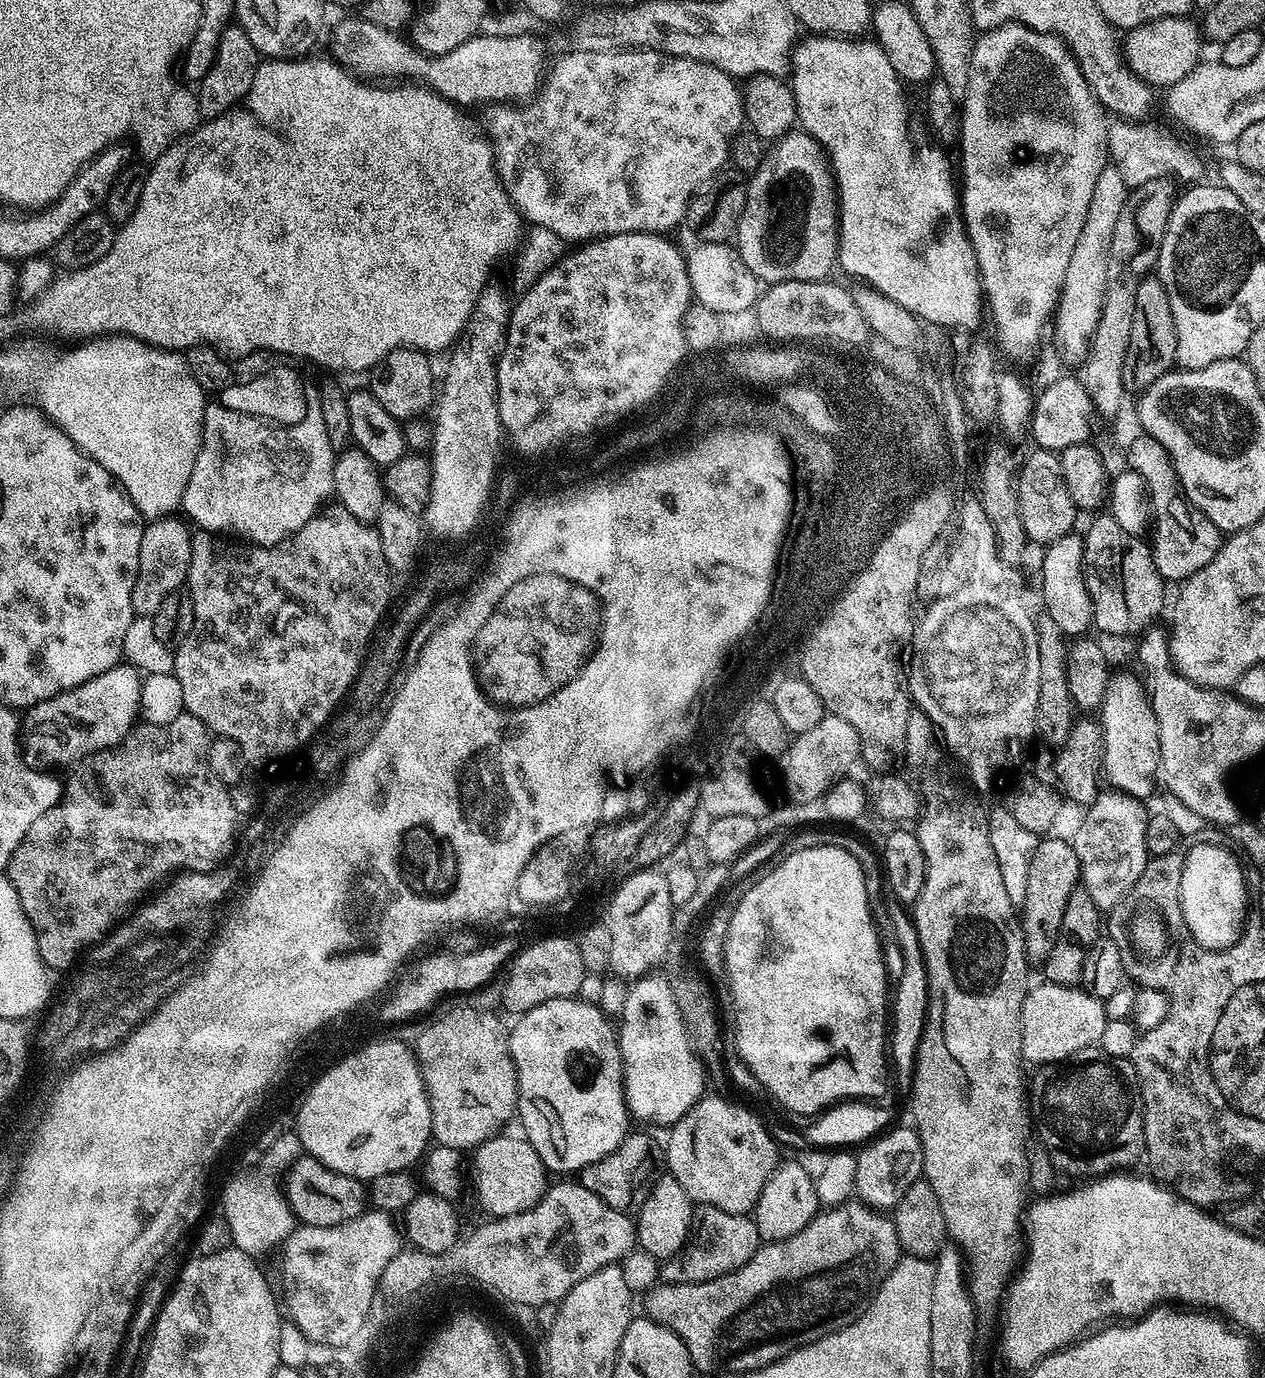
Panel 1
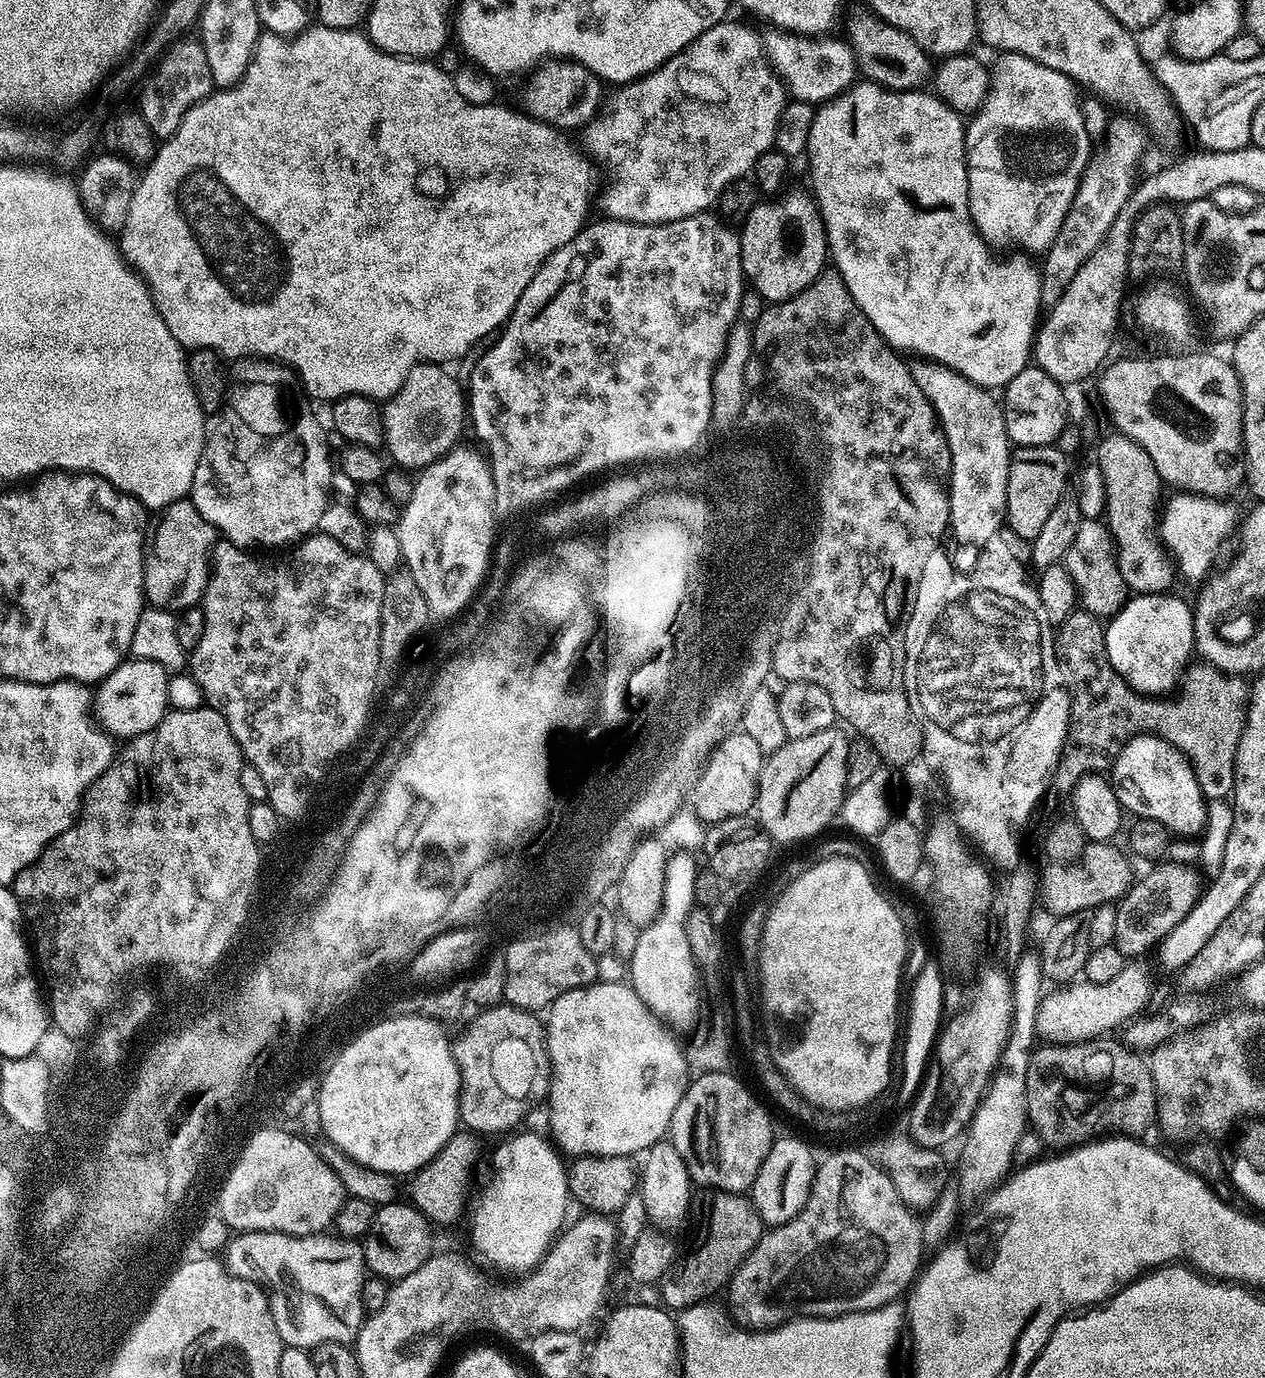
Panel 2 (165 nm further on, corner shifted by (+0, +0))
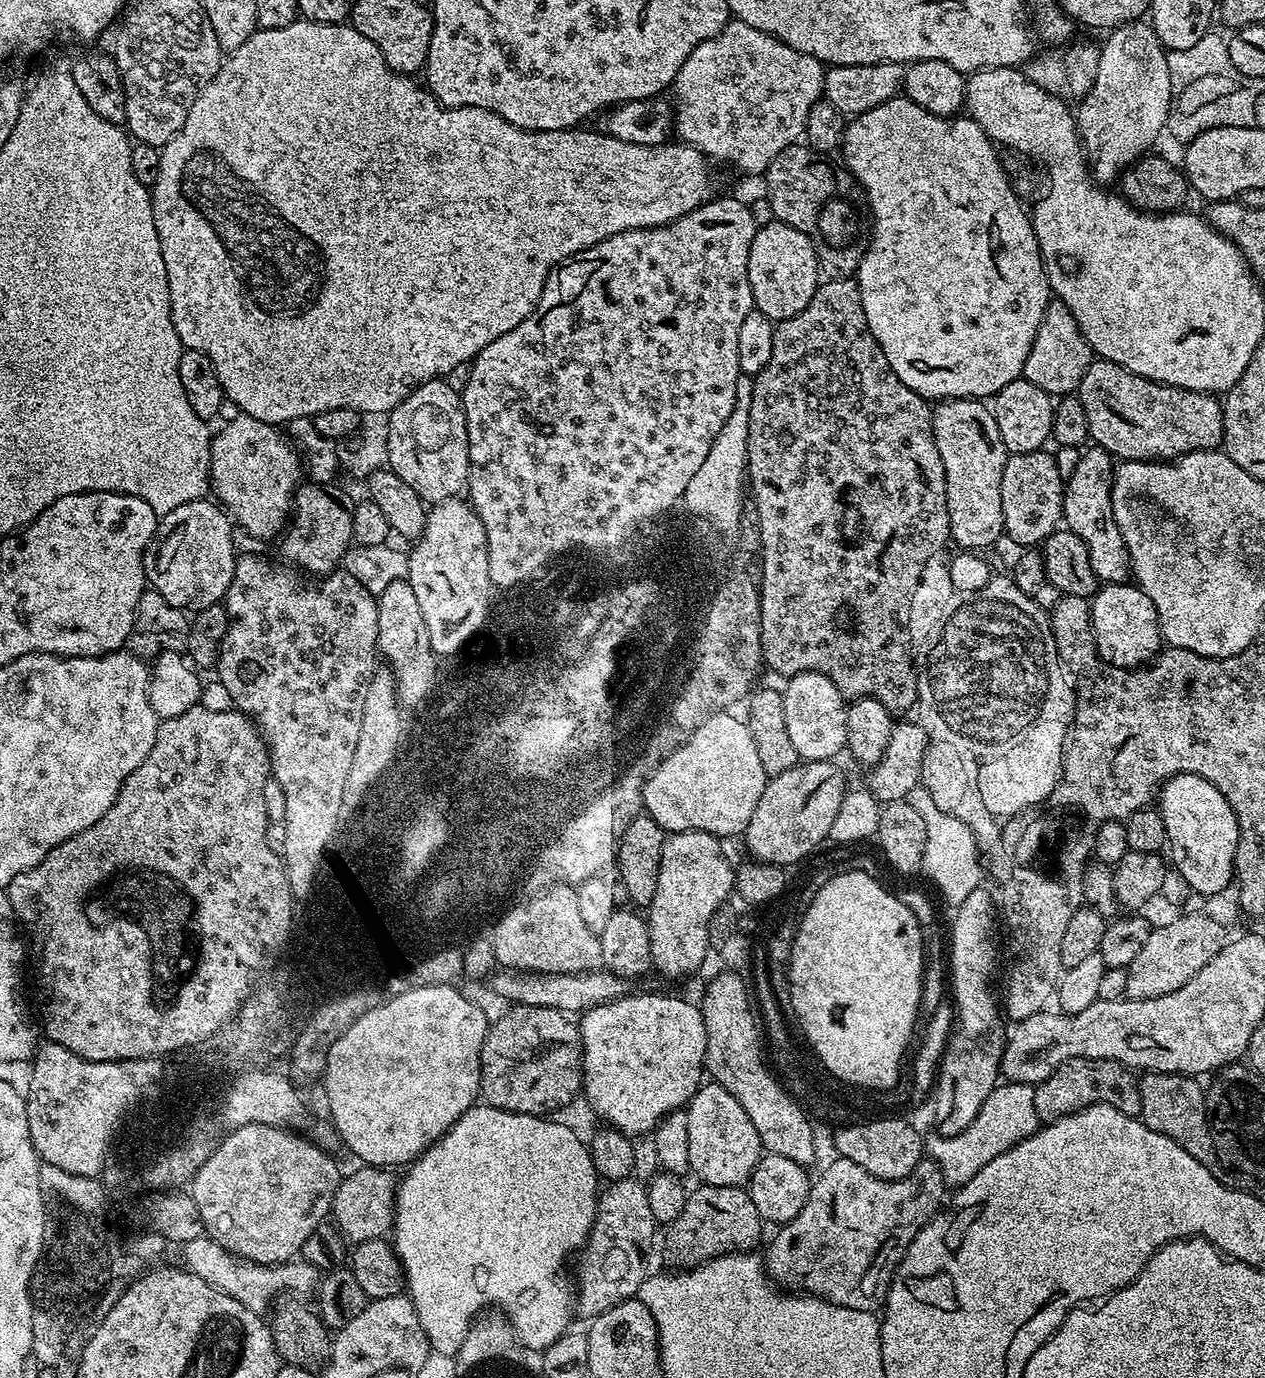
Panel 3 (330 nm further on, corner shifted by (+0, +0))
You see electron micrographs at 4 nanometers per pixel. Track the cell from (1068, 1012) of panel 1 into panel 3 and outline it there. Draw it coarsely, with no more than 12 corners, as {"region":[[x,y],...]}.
{"region":[[1212,916],[1153,927],[1127,966],[1127,997],[1181,989],[1221,951]]}

